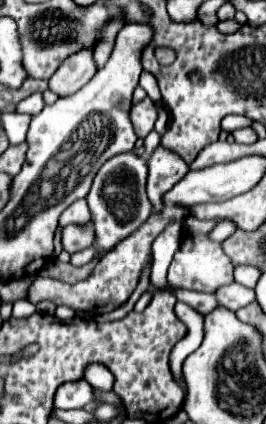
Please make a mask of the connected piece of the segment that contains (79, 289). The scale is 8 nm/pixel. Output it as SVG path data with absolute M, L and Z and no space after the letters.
M164 206L162 212L154 212L150 214L150 218L138 228L134 230L130 236L126 236L120 244L116 244L108 254L104 254L98 262L98 266L94 268L92 276L80 284L64 284L62 280L54 280L48 276L36 276L34 284L30 286L28 292L28 300L42 302L42 300L50 300L54 304L64 304L70 306L72 310L82 310L82 312L92 312L92 314L104 314L104 312L112 312L118 306L122 306L132 292L136 290L140 276L144 272L144 268L148 264L152 264L152 242L154 238L172 222L184 222L184 218L188 216L186 208L180 206Z

